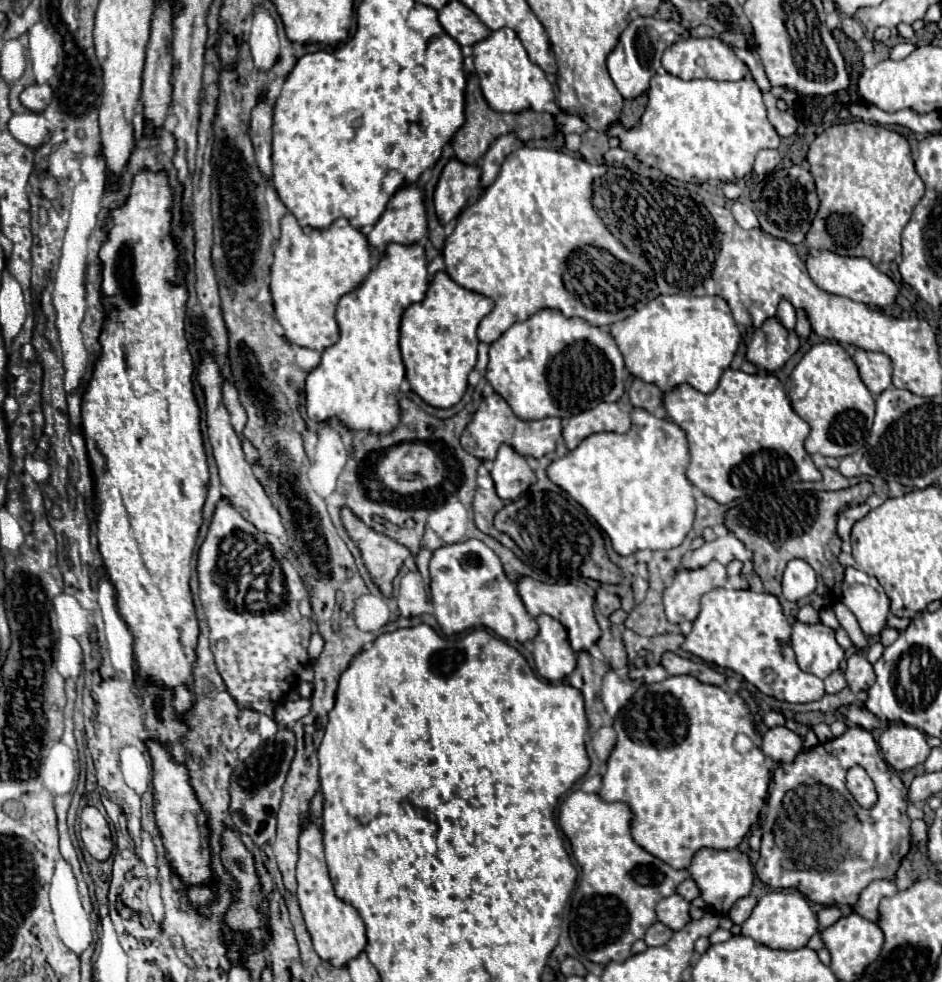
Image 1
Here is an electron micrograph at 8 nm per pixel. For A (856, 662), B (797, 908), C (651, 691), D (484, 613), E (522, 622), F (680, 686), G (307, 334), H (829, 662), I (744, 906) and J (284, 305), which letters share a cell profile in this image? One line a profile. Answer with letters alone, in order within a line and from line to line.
A
B
C F
D E
G J
H
I

